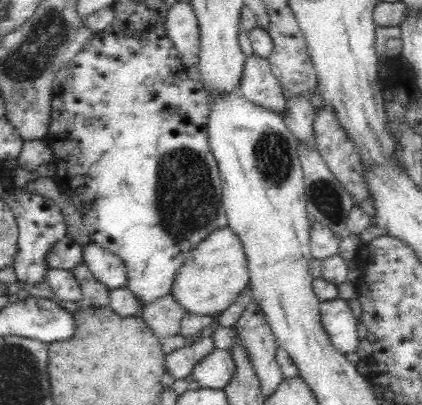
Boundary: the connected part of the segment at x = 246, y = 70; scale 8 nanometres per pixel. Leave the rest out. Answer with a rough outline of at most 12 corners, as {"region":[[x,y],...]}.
{"region":[[245,58],[239,93],[283,114],[286,98],[268,58]]}

